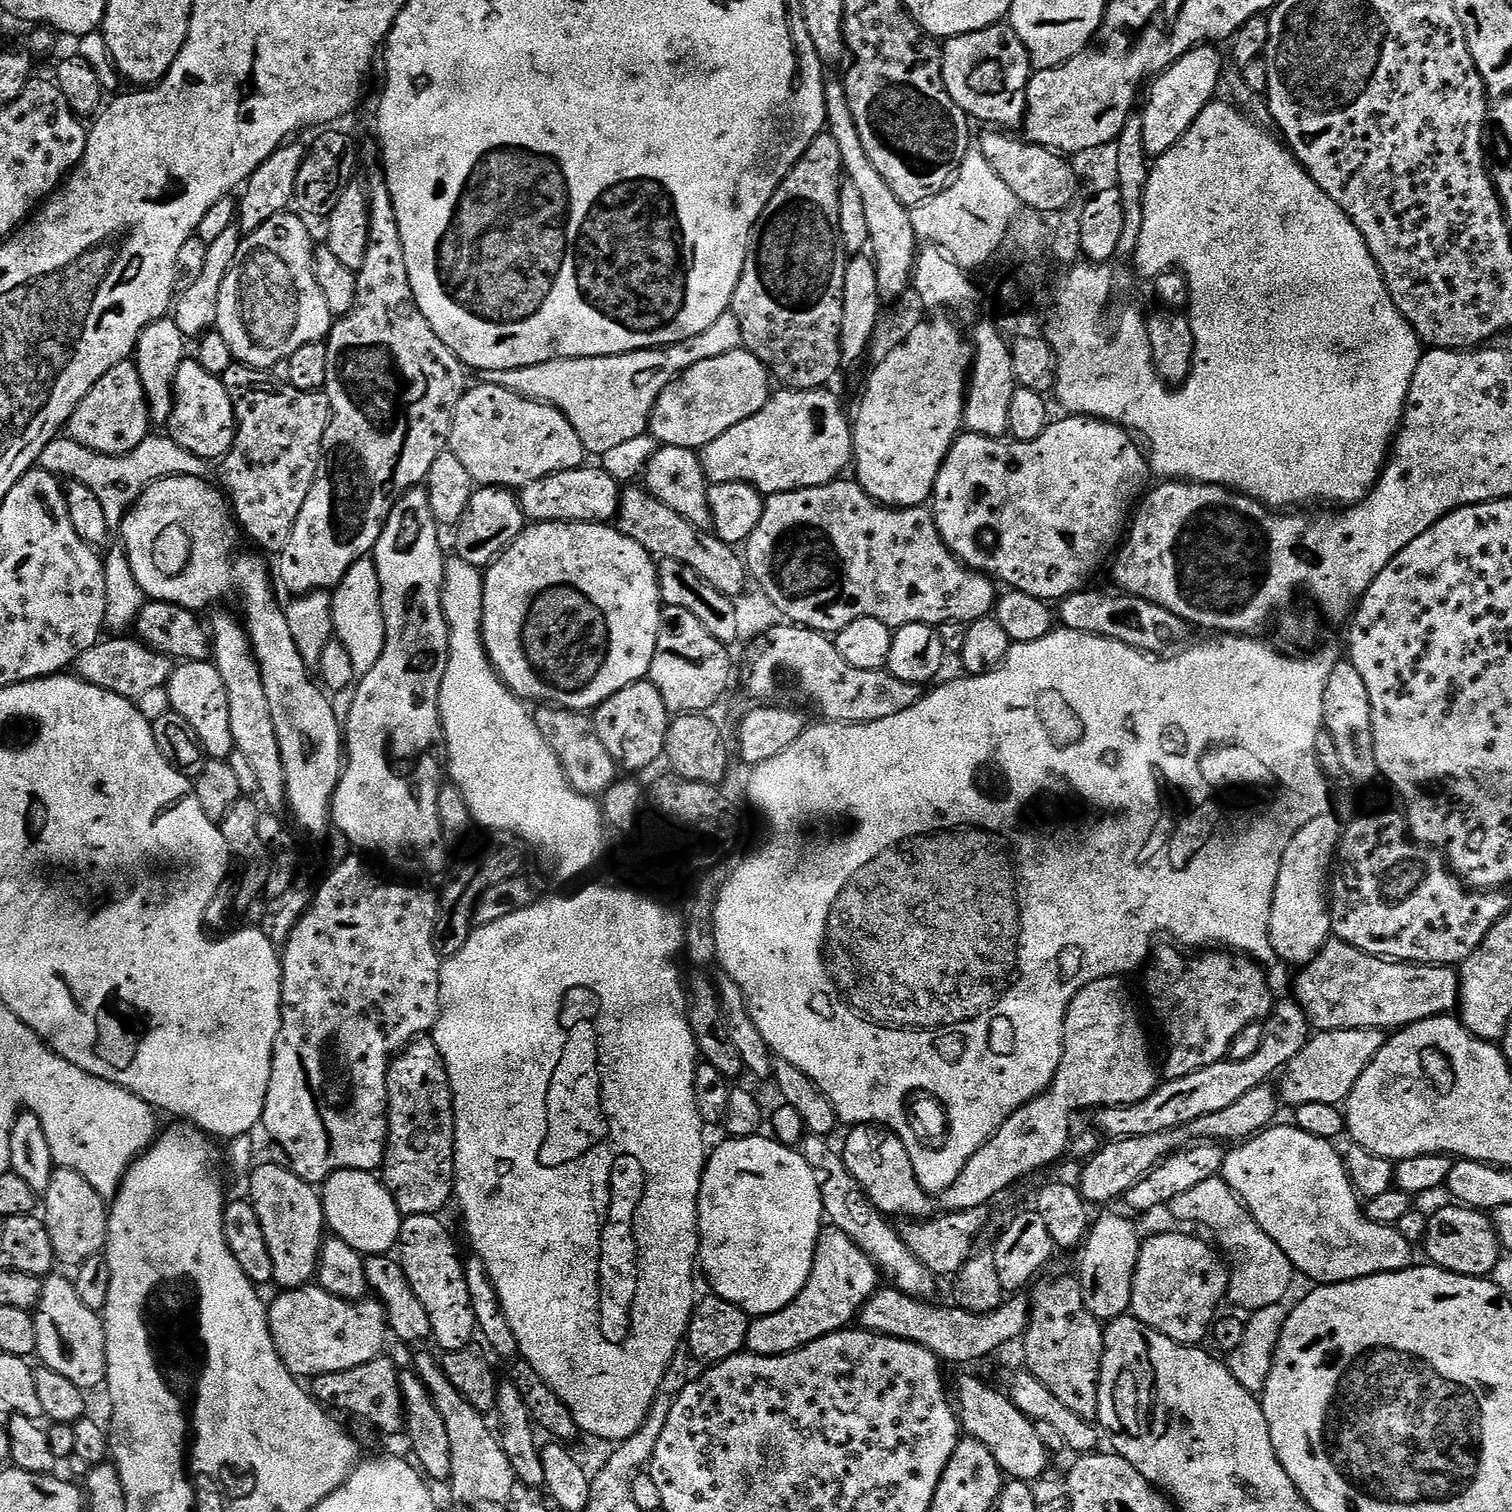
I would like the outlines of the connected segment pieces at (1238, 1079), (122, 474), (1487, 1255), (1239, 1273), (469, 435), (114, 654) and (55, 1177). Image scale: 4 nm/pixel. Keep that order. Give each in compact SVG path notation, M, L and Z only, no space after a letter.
M1292 998L1282 1001L1281 1004L1279 1001L1268 1015L1266 1035L1258 1054L1246 1058L1246 1062L1219 1060L1214 1066L1206 1066L1206 1070L1186 1074L1186 1078L1164 1080L1149 1096L1142 1098L1142 1102L1095 1109L1095 1127L1101 1133L1104 1131L1105 1137L1113 1140L1142 1138L1146 1134L1158 1134L1162 1130L1181 1128L1183 1124L1194 1122L1206 1114L1218 1114L1218 1110L1226 1110L1226 1106L1238 1102L1238 1098L1254 1090L1254 1086L1269 1083L1273 1079L1272 1075L1275 1077L1283 1073L1288 1063L1307 1046L1309 1039L1310 1025L1304 1007Z
M150 434L136 449L123 456L107 456L95 452L73 439L69 439L68 444L60 443L53 442L46 446L42 457L43 467L61 477L68 476L69 481L77 480L82 482L82 486L90 486L90 491L98 497L102 511L106 513L106 522L112 530L119 529L123 525L125 516L137 498L155 480L165 480L167 476L204 478L209 475L207 473L210 468L209 461L190 454L190 450L182 450L182 446L178 446L178 442L174 442L167 434L161 436Z
M1448 1202L1445 1208L1440 1208L1436 1213L1428 1216L1428 1228L1424 1231L1422 1248L1428 1251L1428 1256L1433 1265L1447 1272L1453 1272L1459 1276L1491 1277L1496 1264L1502 1258L1500 1239L1496 1236L1496 1227L1492 1224L1491 1215L1485 1214L1479 1208L1470 1208L1455 1202Z
M1219 1175L1211 1176L1206 1182L1180 1194L1168 1205L1168 1211L1180 1222L1197 1224L1201 1233L1209 1232L1204 1234L1210 1237L1211 1243L1221 1253L1236 1259L1230 1264L1229 1301L1233 1300L1238 1307L1245 1308L1245 1313L1251 1314L1285 1299L1283 1296L1291 1290L1294 1277L1290 1258L1286 1258L1278 1242L1274 1242L1274 1238L1267 1236L1258 1222L1254 1222L1247 1208L1240 1203L1240 1197L1234 1194L1232 1187L1223 1178Z
M481 382L477 388L469 387L458 402L452 419L448 448L462 461L462 467L470 473L473 485L485 488L519 490L530 482L538 482L538 478L546 478L562 470L582 468L586 464L582 438L578 438L574 426L570 426L570 422L557 408L487 382Z
M104 638L99 644L90 646L90 650L86 650L86 654L82 654L76 659L75 675L94 686L102 686L102 690L122 694L122 698L133 702L140 701L142 694L161 691L172 676L174 667L172 657L155 652L139 639L131 639L108 640L108 638Z
M53 1167L50 1186L46 1186L42 1194L42 1219L50 1234L50 1246L54 1246L57 1265L65 1264L69 1270L75 1270L86 1258L99 1256L107 1249L109 1211L105 1197L100 1196L82 1174Z

